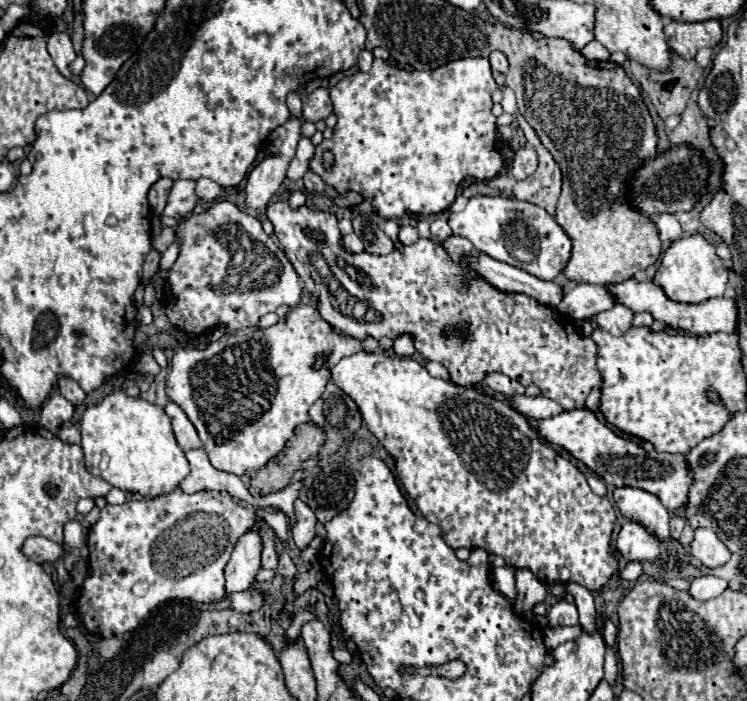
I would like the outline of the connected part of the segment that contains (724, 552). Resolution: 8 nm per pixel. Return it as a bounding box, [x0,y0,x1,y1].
[691,529,731,567]

